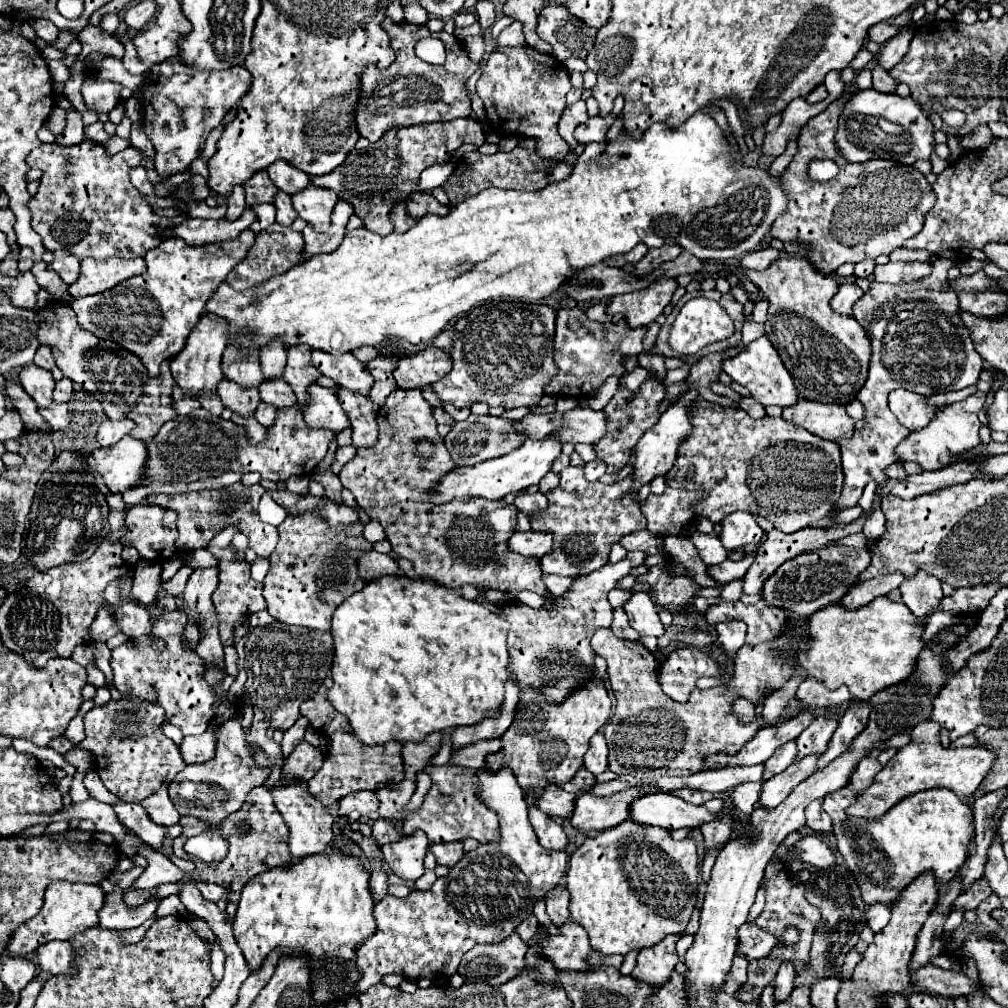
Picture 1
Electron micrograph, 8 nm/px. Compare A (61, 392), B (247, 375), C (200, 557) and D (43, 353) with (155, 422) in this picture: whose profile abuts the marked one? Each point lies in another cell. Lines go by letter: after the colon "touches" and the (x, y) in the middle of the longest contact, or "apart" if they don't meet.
A: touches (69, 379)
B: apart
C: apart
D: touches (53, 358)

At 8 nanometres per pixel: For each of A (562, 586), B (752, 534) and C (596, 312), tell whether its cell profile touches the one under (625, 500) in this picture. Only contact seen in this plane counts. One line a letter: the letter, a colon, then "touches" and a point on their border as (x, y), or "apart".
A: touches (558, 575)
B: apart
C: apart

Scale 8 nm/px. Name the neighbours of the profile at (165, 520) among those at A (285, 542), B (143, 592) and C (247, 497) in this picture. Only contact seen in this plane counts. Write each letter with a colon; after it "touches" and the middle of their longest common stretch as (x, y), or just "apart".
A: apart
B: touches (152, 561)
C: touches (176, 522)

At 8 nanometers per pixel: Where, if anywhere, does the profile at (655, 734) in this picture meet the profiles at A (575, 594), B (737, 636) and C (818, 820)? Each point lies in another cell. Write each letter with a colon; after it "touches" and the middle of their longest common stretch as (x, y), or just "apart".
A: touches (593, 634)
B: touches (738, 651)
C: apart

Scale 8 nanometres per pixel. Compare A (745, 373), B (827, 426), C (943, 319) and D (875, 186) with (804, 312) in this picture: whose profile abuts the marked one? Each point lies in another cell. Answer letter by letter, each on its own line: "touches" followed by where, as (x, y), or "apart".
A: touches (783, 365)
B: touches (821, 402)
C: touches (870, 353)
D: touches (811, 264)

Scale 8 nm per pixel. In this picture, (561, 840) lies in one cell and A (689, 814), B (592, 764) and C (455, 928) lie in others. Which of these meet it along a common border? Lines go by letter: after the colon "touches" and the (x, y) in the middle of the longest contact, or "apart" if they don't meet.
A: apart
B: apart
C: touches (537, 836)

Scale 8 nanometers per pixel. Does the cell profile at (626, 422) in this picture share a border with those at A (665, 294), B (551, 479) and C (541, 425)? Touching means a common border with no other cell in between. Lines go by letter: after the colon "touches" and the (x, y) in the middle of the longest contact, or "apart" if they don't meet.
A: apart
B: apart
C: touches (606, 427)

